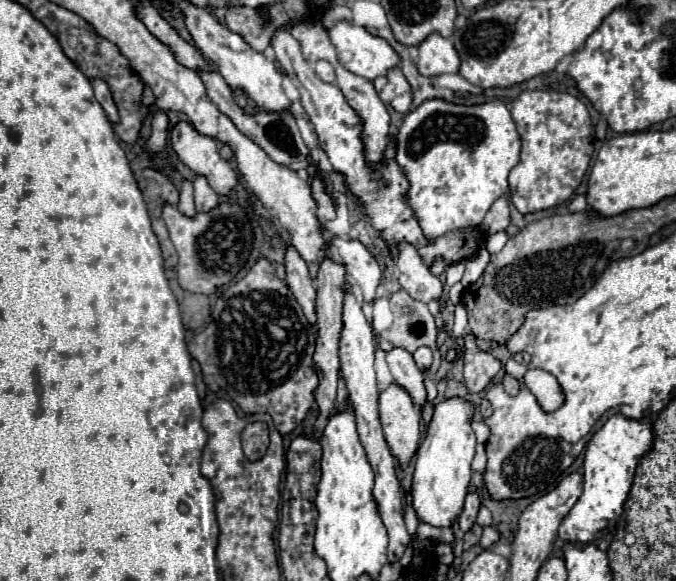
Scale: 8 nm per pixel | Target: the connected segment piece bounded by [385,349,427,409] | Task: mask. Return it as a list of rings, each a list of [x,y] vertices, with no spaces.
[[[393,349],[391,353],[385,355],[389,369],[395,377],[395,383],[405,387],[405,391],[409,393],[409,397],[413,399],[413,403],[423,409],[427,403],[427,391],[425,391],[425,383],[423,383],[423,373],[419,371],[419,367],[413,361],[413,355],[407,353],[405,349]]]

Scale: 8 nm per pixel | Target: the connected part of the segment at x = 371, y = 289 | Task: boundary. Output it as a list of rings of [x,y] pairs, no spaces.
[[[333,237],[331,239],[333,257],[341,263],[345,263],[349,275],[359,283],[363,289],[363,297],[367,303],[375,301],[377,285],[381,283],[381,269],[377,265],[377,259],[355,239],[343,241]]]

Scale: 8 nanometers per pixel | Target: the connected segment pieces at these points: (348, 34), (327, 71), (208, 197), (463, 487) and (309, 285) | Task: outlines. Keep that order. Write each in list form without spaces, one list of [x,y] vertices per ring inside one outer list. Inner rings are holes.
[[[347,21],[337,23],[333,29],[329,29],[329,37],[331,37],[333,45],[337,47],[337,55],[339,55],[341,65],[367,81],[375,81],[377,77],[385,77],[391,69],[401,65],[401,57],[385,39],[373,37],[367,29],[357,27],[353,23],[347,23]]]
[[[317,61],[315,63],[315,71],[317,71],[317,77],[325,83],[335,83],[335,71],[331,67],[331,63],[327,61]]]
[[[203,175],[195,177],[193,187],[195,187],[195,207],[197,207],[197,211],[209,211],[219,203],[217,191],[213,191],[213,187],[209,185],[209,181]]]
[[[453,397],[435,407],[433,419],[427,429],[427,437],[417,449],[417,463],[415,463],[415,473],[413,473],[413,509],[417,513],[417,519],[421,523],[429,523],[431,527],[451,527],[455,519],[463,511],[463,501],[467,497],[467,487],[471,481],[471,459],[475,455],[475,433],[471,429],[471,415],[473,415],[473,405]]]
[[[287,247],[285,253],[285,269],[287,269],[287,285],[293,291],[297,303],[303,307],[303,313],[311,325],[317,323],[315,313],[315,285],[307,271],[305,261],[299,257],[299,253],[293,247]]]

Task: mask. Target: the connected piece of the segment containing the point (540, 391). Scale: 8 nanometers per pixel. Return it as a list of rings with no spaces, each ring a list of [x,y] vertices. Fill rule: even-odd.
[[[529,369],[525,375],[525,385],[539,399],[539,403],[545,411],[555,411],[557,407],[563,405],[561,387],[551,373],[541,371],[541,369]]]

